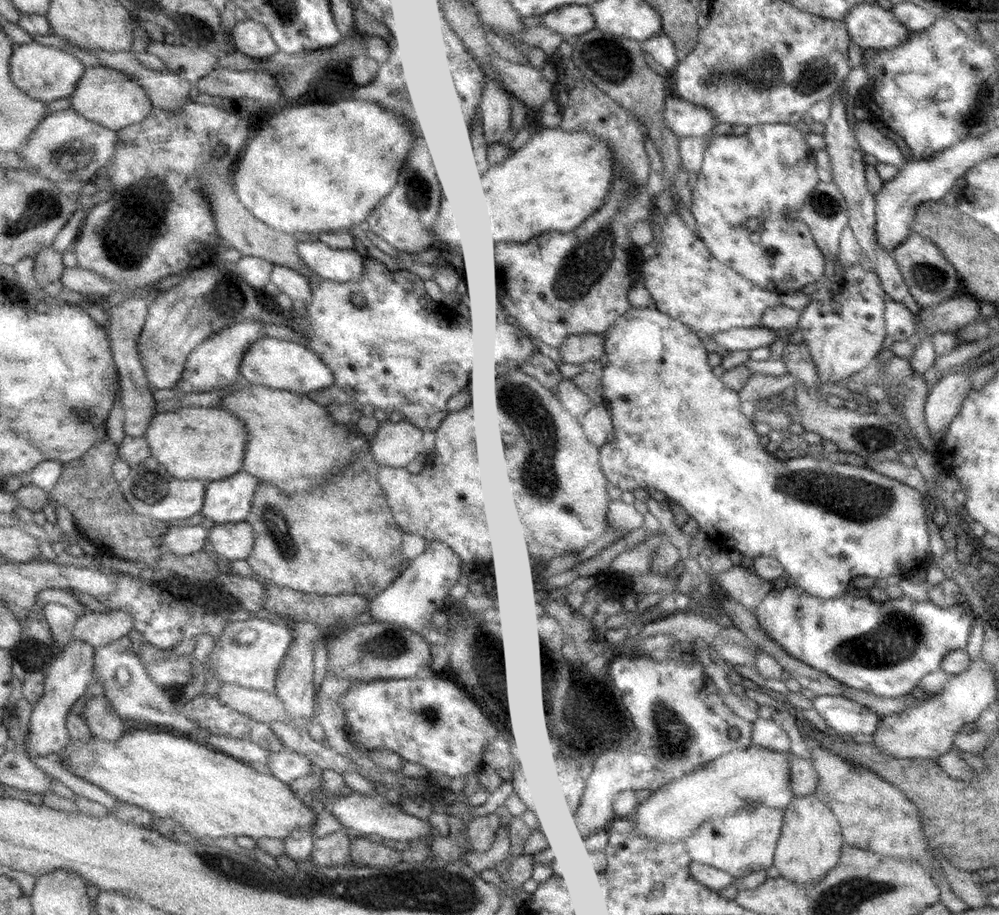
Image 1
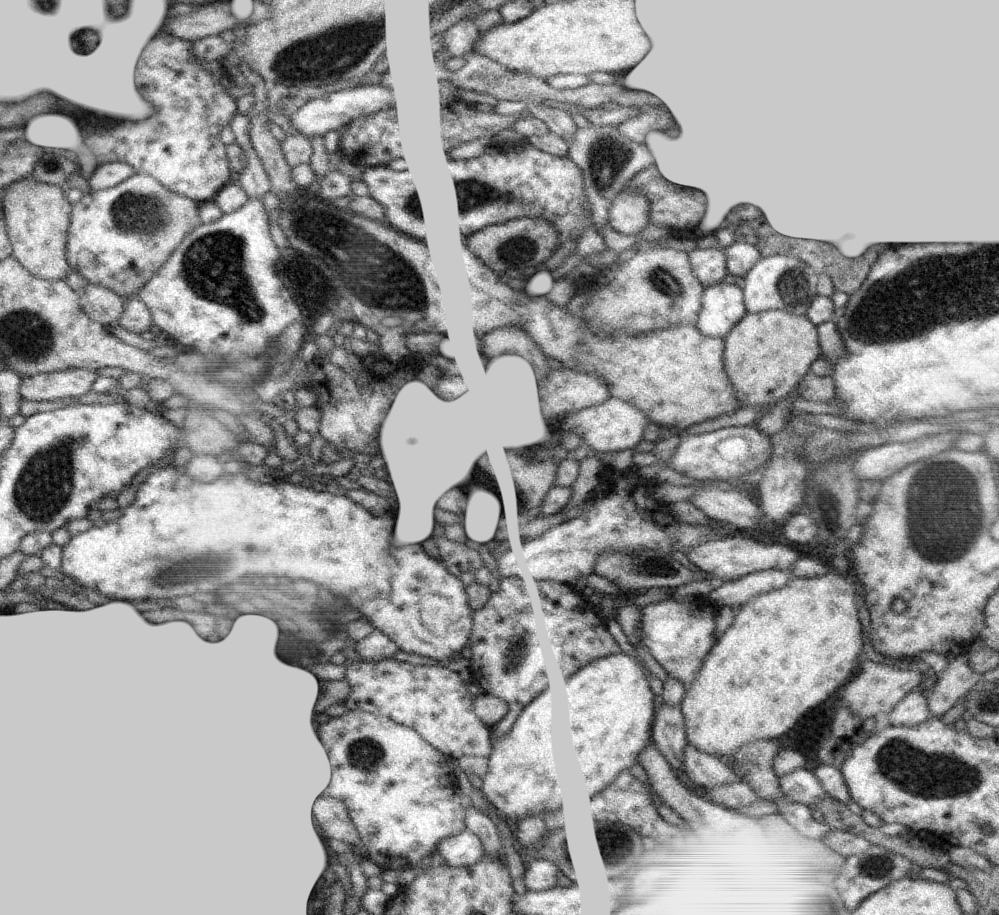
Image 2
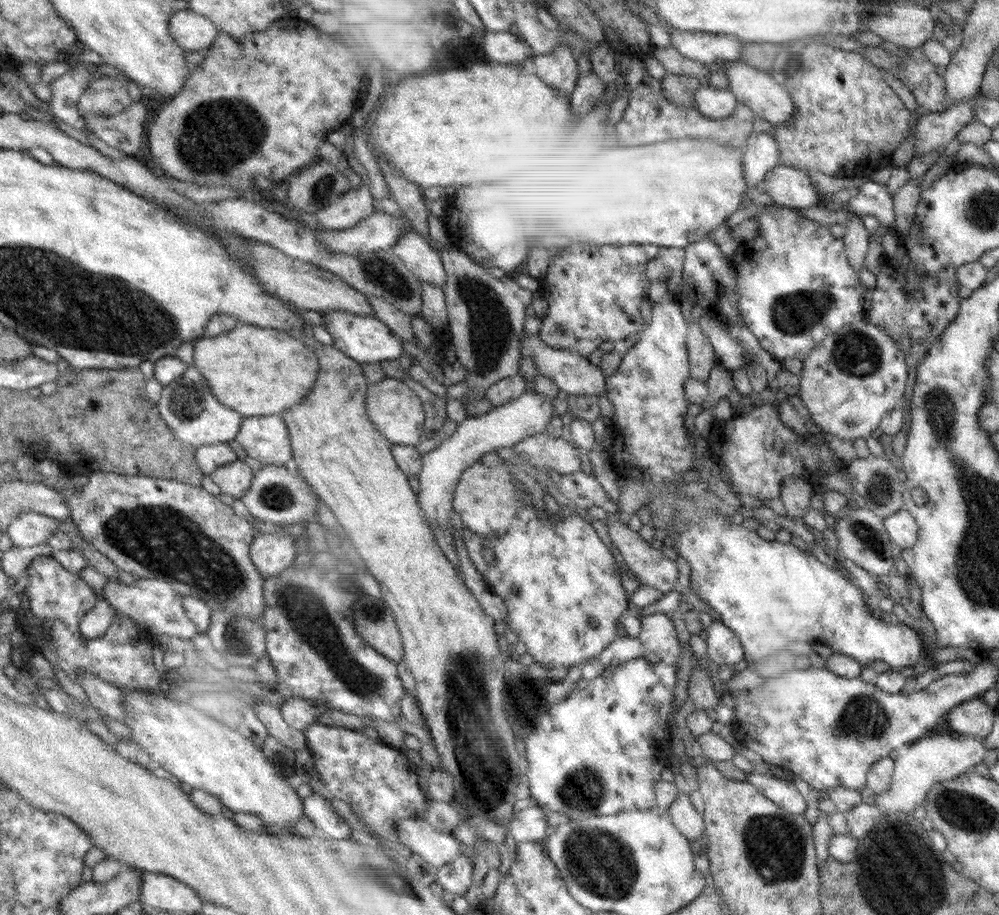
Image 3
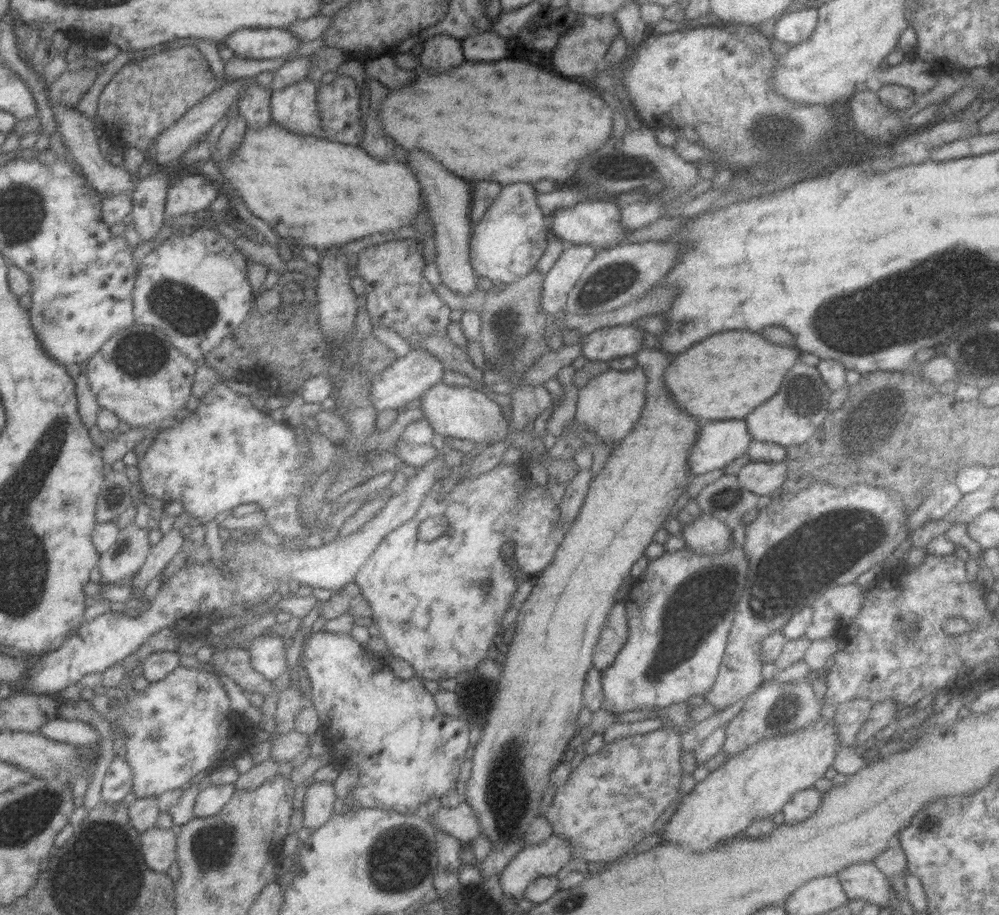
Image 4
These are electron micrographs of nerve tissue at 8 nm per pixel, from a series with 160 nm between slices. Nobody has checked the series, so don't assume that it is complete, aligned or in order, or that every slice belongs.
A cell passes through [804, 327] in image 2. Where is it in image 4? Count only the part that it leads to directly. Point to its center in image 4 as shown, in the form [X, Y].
[722, 378]

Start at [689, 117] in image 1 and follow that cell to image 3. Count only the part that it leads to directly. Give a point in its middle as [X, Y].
[791, 188]

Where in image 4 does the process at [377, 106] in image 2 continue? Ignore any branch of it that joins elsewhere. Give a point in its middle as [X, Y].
[547, 859]

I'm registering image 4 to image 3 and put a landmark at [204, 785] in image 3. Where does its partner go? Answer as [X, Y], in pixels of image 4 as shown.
[794, 785]

